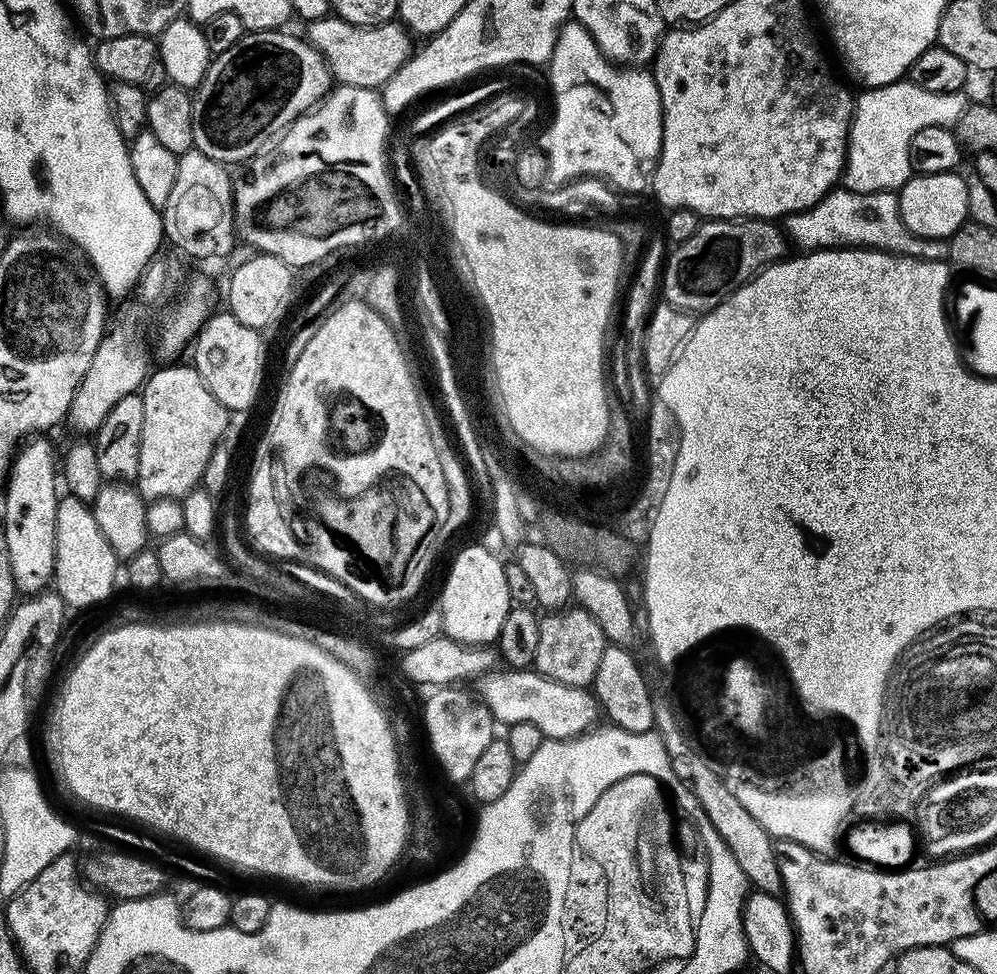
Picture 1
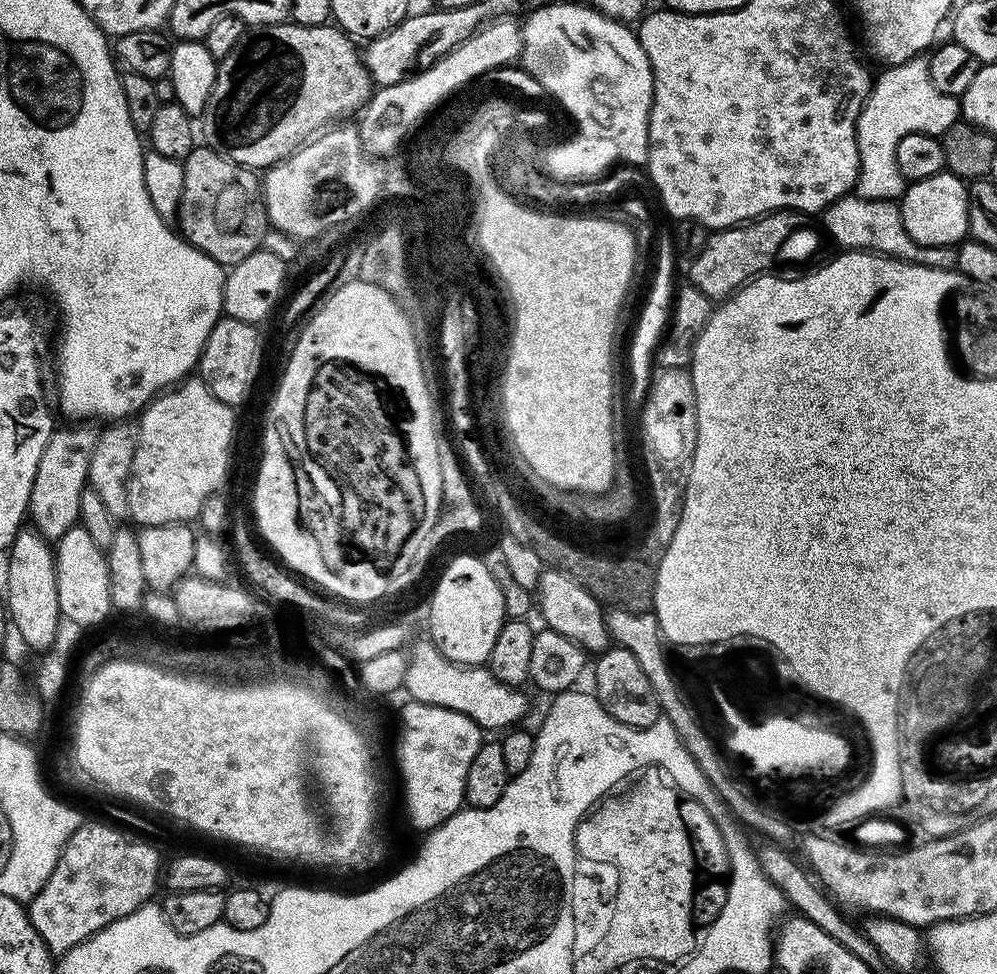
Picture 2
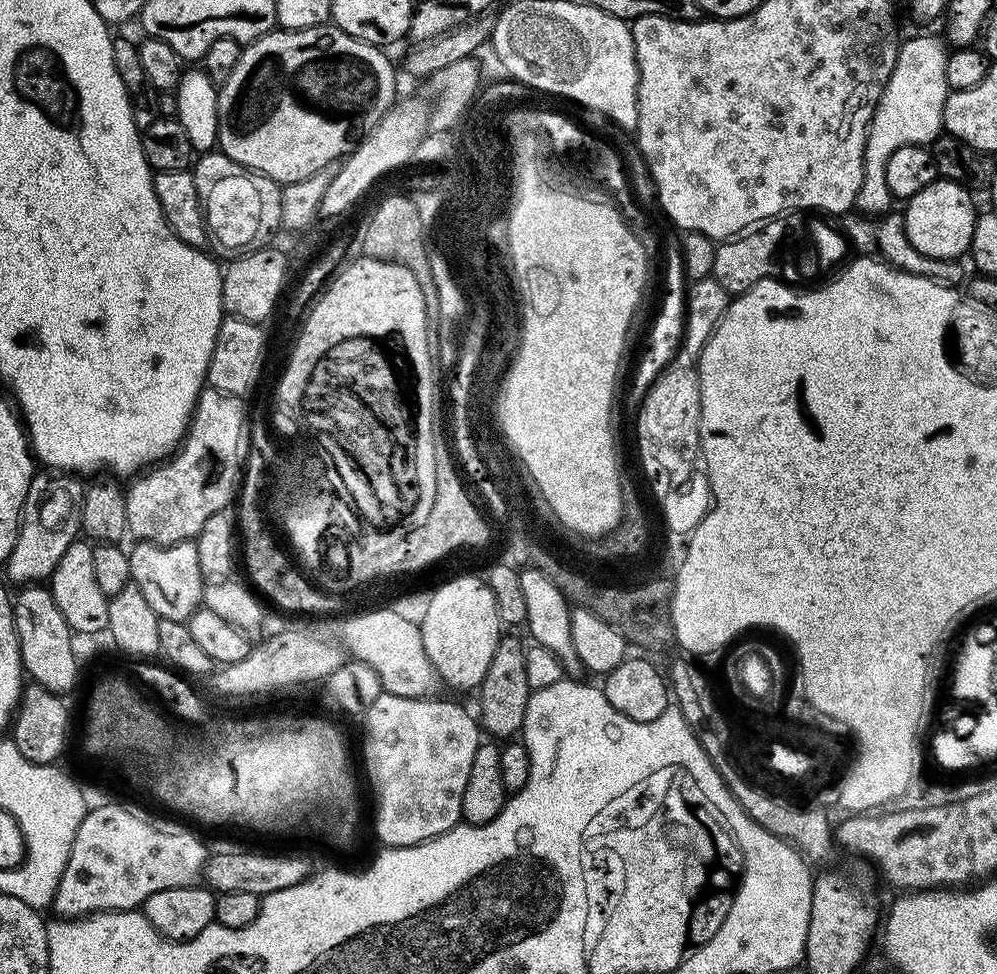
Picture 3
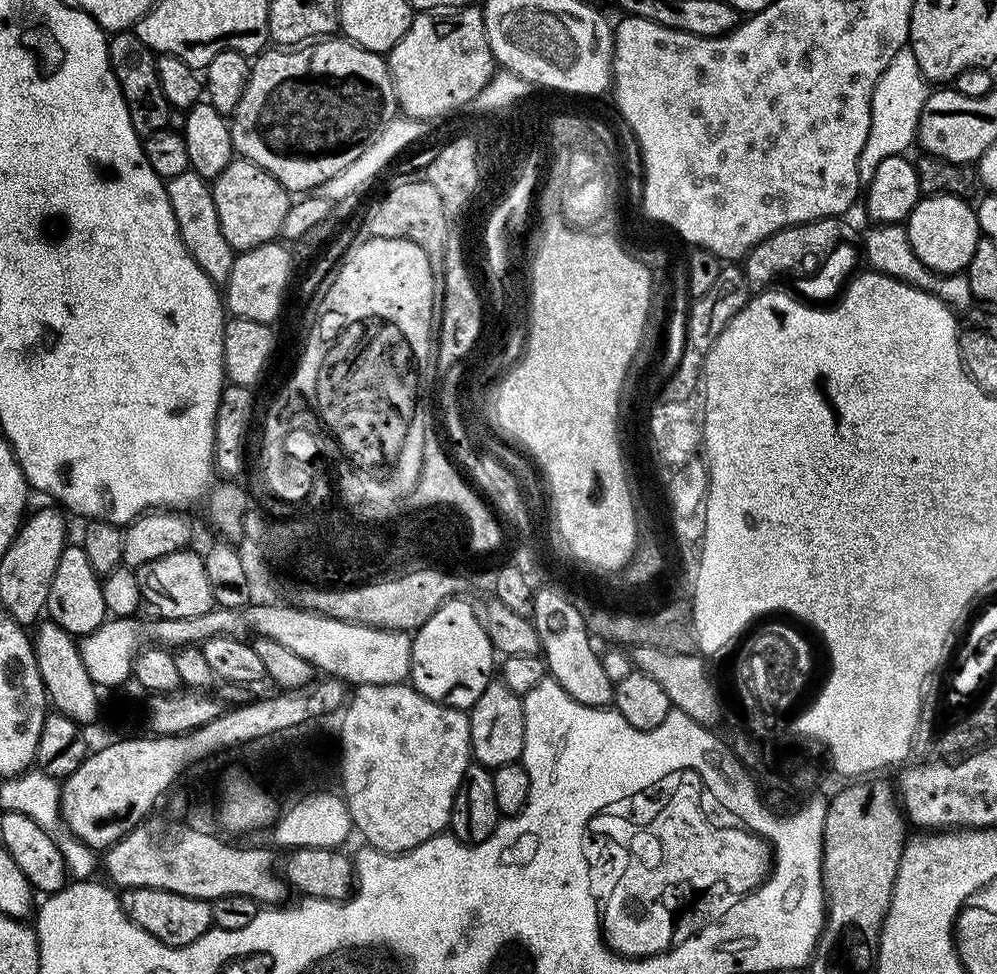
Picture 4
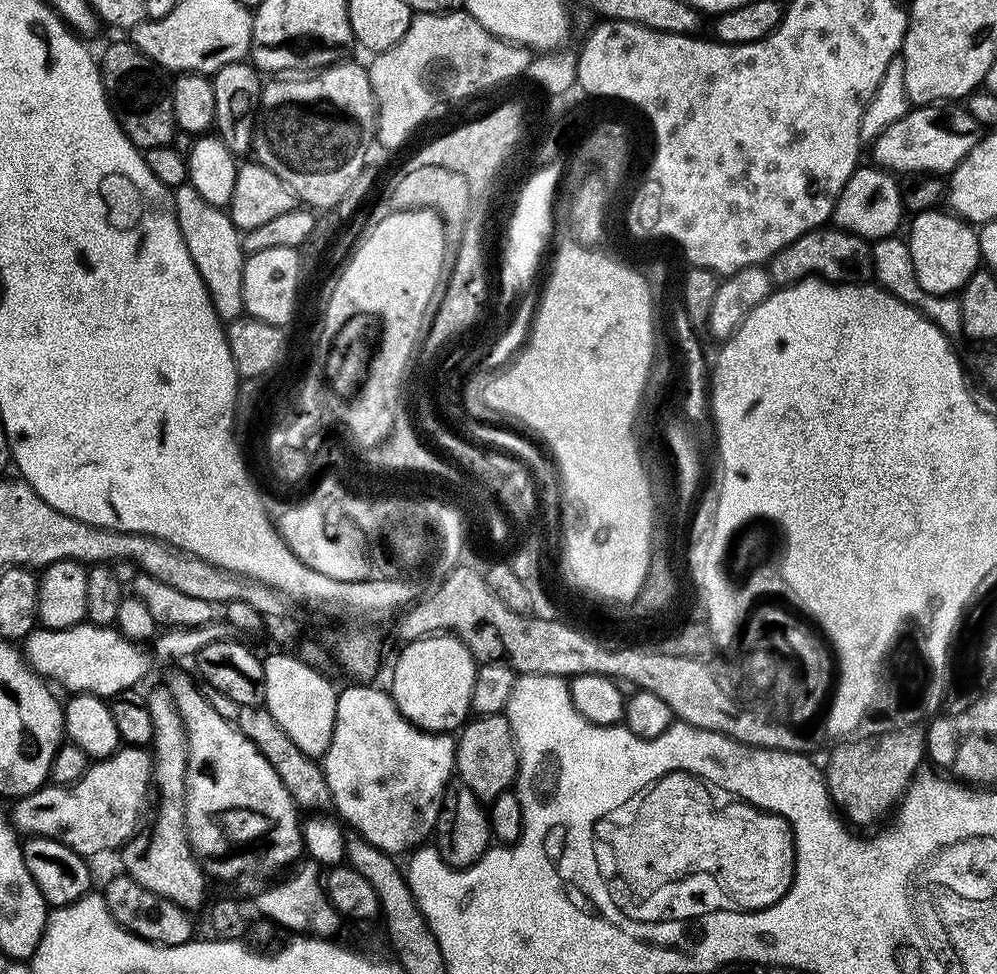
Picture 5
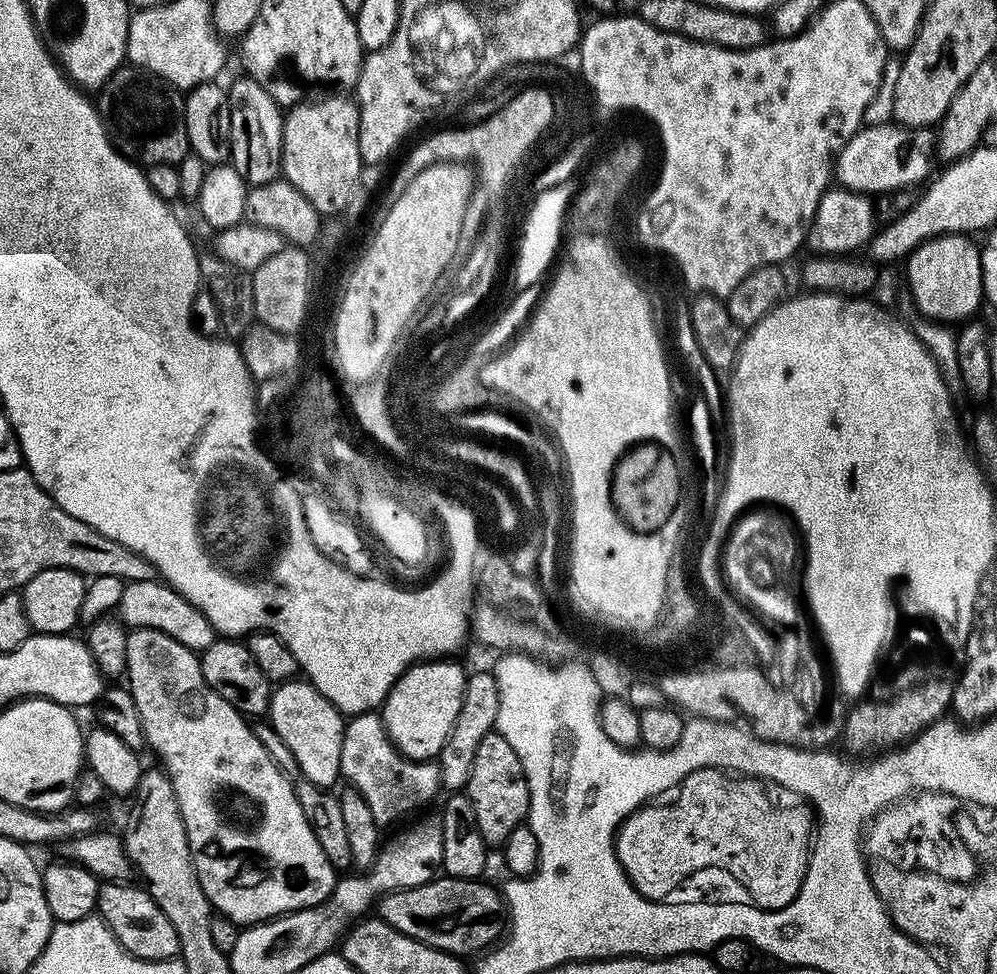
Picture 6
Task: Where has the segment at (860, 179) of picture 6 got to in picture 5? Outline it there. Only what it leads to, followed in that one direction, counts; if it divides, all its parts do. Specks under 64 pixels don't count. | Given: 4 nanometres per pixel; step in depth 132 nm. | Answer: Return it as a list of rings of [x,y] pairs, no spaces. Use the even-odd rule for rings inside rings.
[[[956,102],[922,104],[898,118],[898,122],[886,126],[886,130],[871,141],[871,163],[893,174],[951,174],[981,138],[980,124],[970,118],[967,107]]]

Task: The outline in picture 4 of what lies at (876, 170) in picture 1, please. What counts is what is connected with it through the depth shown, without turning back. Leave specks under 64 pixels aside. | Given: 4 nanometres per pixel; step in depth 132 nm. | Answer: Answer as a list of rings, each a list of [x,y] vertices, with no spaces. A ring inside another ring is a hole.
[[[905,46],[890,58],[890,66],[882,70],[878,82],[874,86],[874,94],[870,102],[870,134],[866,134],[866,146],[862,146],[862,154],[858,158],[858,170],[861,181],[874,178],[874,170],[886,162],[886,158],[907,153],[908,147],[916,140],[916,131],[920,125],[922,106],[930,95],[929,81],[924,79],[918,66],[918,58],[914,58],[914,50]]]

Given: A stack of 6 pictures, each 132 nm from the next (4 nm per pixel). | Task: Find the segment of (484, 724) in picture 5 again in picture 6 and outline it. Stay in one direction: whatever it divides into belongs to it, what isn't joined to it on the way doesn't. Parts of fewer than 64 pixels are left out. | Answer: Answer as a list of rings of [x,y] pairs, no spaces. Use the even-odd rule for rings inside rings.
[[[493,731],[482,738],[482,743],[474,753],[474,766],[470,770],[466,795],[474,806],[474,818],[484,843],[489,846],[502,846],[510,838],[510,830],[525,823],[528,818],[528,783],[522,758],[514,754],[514,746]]]

